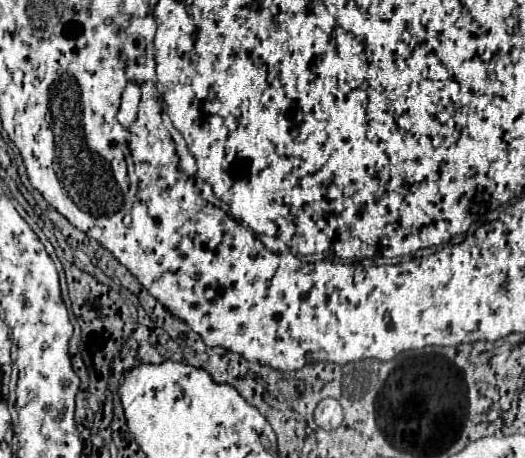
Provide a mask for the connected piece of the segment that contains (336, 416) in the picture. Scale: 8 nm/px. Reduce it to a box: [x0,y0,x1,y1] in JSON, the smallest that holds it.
[315,397,343,431]

